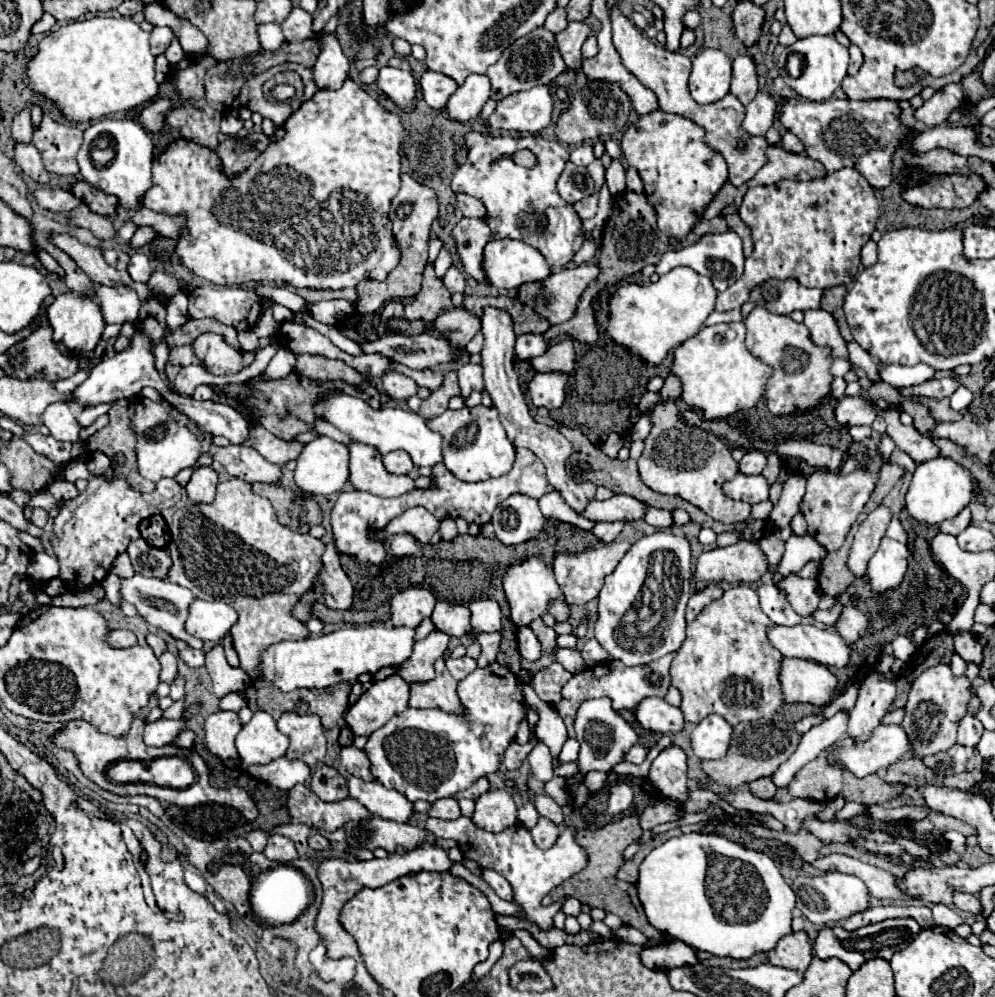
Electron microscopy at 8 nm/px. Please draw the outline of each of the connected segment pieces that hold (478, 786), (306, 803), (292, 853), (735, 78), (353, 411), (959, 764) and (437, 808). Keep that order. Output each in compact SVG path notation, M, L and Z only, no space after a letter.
M480 778L480 780L476 780L470 788L458 792L456 798L458 798L458 800L460 800L460 798L472 798L472 800L478 800L484 792L488 792L488 780L486 780L486 778Z
M304 784L290 790L288 812L294 820L326 832L334 832L350 820L370 820L370 816L374 816L354 798L346 798L342 802L322 802Z
M274 834L268 838L268 844L266 844L266 850L264 850L264 856L272 862L280 862L280 864L288 864L292 862L294 858L298 858L298 852L296 852L296 846L290 838L286 836L280 836L280 834Z
M742 54L742 56L736 56L734 58L730 92L744 106L748 106L750 100L756 96L756 92L758 92L758 74L756 74L756 64L754 64L754 58L752 56Z
M338 394L322 404L316 406L316 414L322 420L328 420L342 432L346 432L350 438L362 444L376 446L382 454L388 454L392 450L406 450L416 466L434 466L442 462L442 436L434 430L430 430L424 422L424 418L412 410L402 408L380 408L372 410L366 402L360 398Z
M956 744L949 750L949 753L952 755L953 763L951 772L952 774L959 774L966 770L967 762L974 754L974 748Z
M442 798L442 800L436 800L436 802L432 804L430 816L432 816L432 818L442 818L442 820L460 818L458 800L456 800L456 798Z

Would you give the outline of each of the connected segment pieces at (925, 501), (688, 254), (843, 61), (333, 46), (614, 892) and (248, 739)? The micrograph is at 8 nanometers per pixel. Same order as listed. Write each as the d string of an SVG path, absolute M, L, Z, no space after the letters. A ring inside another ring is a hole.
M938 456L934 460L922 462L916 466L916 472L910 480L908 492L906 492L906 510L908 514L924 524L940 524L948 518L954 518L962 508L966 508L974 498L976 480L970 470L966 470L960 462Z
M724 232L724 234L706 234L700 238L700 242L684 246L680 250L672 250L666 252L660 260L660 264L656 266L656 274L662 276L666 272L670 272L676 266L690 266L696 272L700 272L702 276L708 276L714 282L716 290L726 290L730 284L734 284L742 272L744 272L744 252L742 252L742 240L736 232Z
M828 34L828 36L800 38L792 46L788 46L784 50L784 54L778 58L778 68L780 68L780 76L784 78L784 82L798 96L808 98L808 100L814 100L814 102L824 102L824 100L828 100L834 94L834 90L840 88L840 82L846 76L846 70L848 70L848 48L842 46L832 34ZM792 52L804 56L804 70L802 70L802 76L796 78L796 80L786 72L786 66L784 66L784 56L786 54L792 54Z
M318 32L316 38L320 40L320 56L314 64L314 82L318 88L338 90L348 78L350 62L344 60L336 34Z
M630 814L630 816L624 816L624 818L616 820L616 822L610 822L606 826L600 826L600 828L584 828L584 830L578 830L576 832L576 840L578 840L578 844L586 846L588 866L586 866L586 870L578 872L576 876L572 876L570 880L566 880L558 888L554 888L542 902L544 904L550 904L554 900L560 900L562 896L572 896L572 898L580 900L582 904L596 906L596 908L602 908L606 912L612 912L612 914L620 916L624 924L638 928L648 938L646 946L652 948L652 946L658 946L664 940L664 934L658 932L654 926L650 926L650 922L646 920L644 910L642 910L642 904L638 902L636 888L632 888L632 884L624 884L624 882L618 882L614 878L616 872L618 872L618 868L624 864L624 848L634 838L638 838L638 834L642 834L642 826L638 824L638 820L640 820L638 814Z
M262 710L256 712L236 736L236 748L244 770L254 764L270 764L272 760L282 758L288 744L290 740L286 734L278 732L276 720Z

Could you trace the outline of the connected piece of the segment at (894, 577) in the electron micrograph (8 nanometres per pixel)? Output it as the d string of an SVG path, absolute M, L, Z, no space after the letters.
M884 538L880 548L868 562L868 578L870 578L872 590L878 594L884 594L886 590L896 588L906 574L908 556L910 556L910 550L906 548L906 544Z

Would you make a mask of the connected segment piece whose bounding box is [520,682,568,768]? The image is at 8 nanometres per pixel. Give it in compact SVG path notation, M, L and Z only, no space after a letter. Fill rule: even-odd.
M520 682L520 688L524 692L526 704L534 706L538 710L539 720L536 724L535 736L540 736L544 740L544 744L550 748L550 752L552 752L552 766L558 768L560 766L558 755L568 738L566 726L562 718L556 714L554 707L542 702L528 684Z

